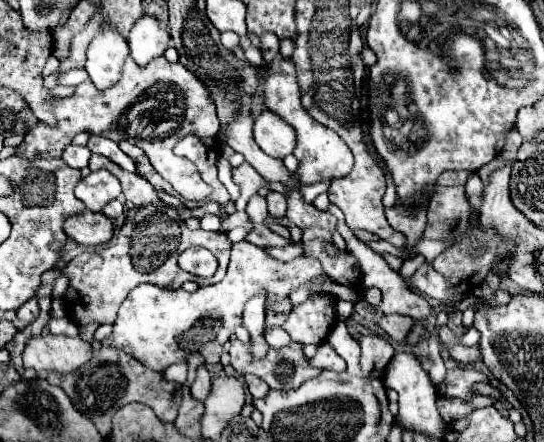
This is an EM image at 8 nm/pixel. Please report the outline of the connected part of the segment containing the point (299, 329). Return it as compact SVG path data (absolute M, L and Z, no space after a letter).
M313 294L303 306L291 310L285 330L293 342L299 344L323 344L335 322L335 300L325 294Z

